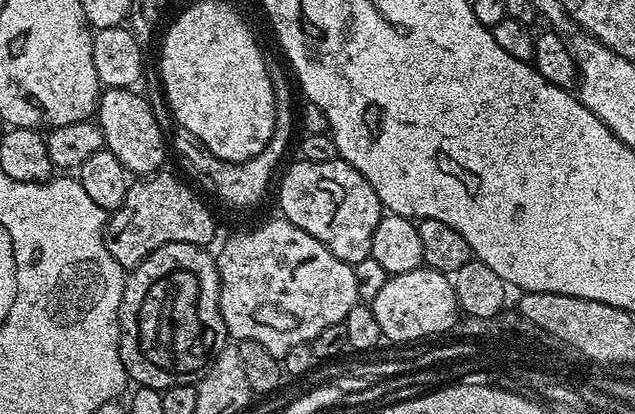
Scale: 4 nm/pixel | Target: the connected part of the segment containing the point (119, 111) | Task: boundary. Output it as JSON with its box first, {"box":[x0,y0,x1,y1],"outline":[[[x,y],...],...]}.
{"box":[98,89,164,175],"outline":[[[104,89],[100,94],[98,124],[104,136],[104,148],[108,149],[132,175],[151,175],[163,170],[164,133],[152,105],[131,89]]]}

